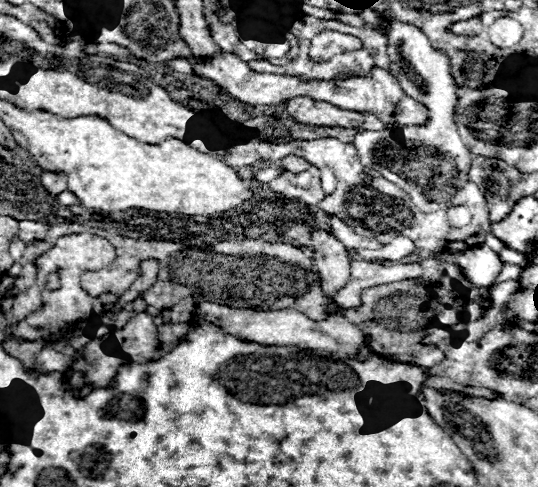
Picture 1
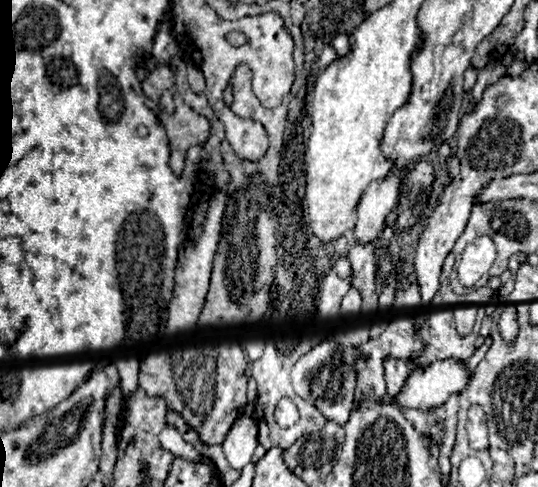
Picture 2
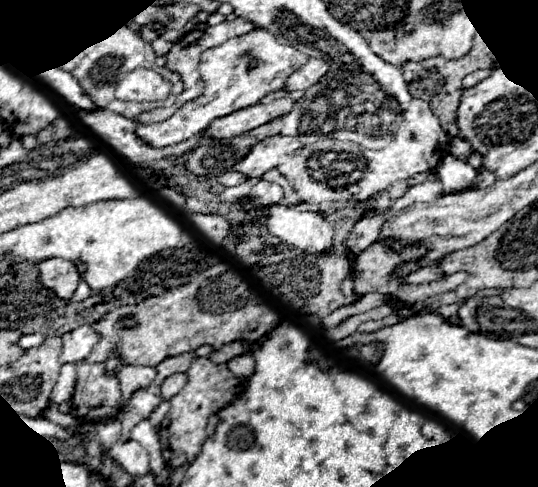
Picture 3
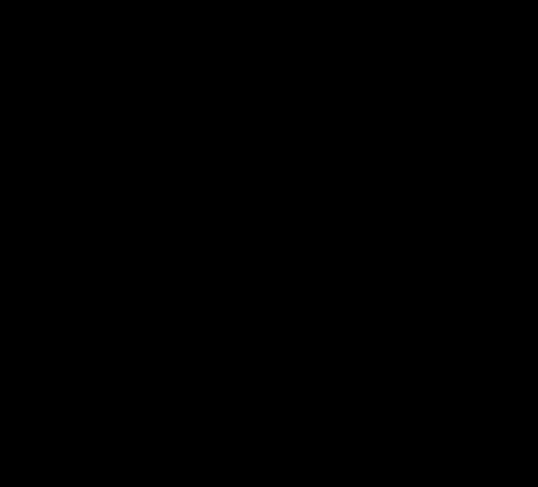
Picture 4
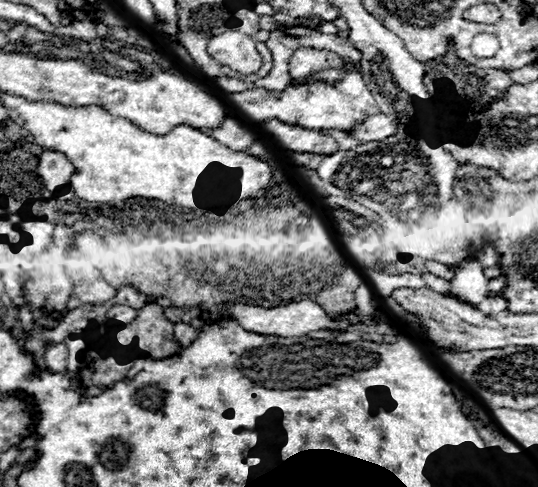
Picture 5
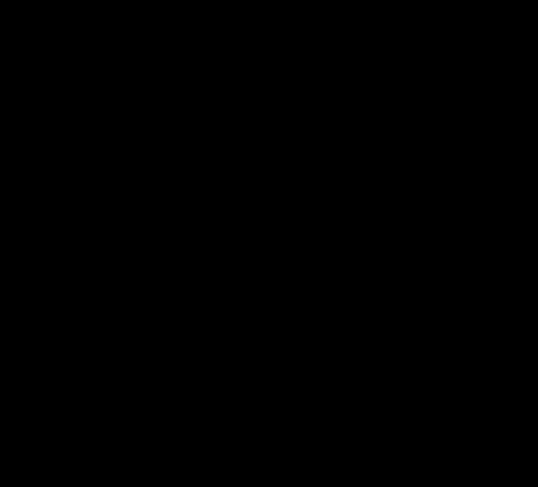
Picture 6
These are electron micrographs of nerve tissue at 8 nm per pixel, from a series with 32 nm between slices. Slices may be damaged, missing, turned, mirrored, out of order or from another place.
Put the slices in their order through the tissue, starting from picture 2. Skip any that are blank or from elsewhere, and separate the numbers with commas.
2, 1, 5, 3

